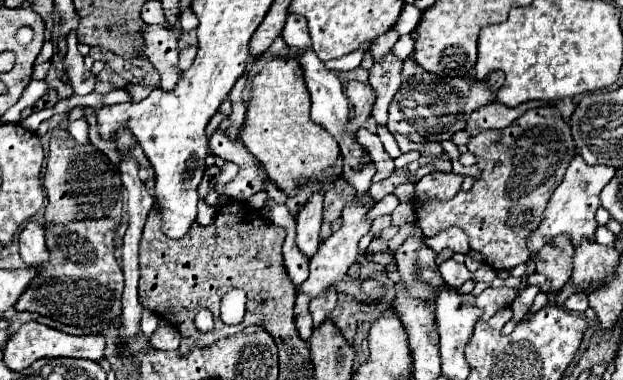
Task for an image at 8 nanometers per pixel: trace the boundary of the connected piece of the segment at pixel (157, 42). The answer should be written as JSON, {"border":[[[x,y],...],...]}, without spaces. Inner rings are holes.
{"border":[[[148,26],[144,30],[144,52],[142,56],[150,60],[150,64],[160,72],[162,90],[172,90],[182,76],[178,70],[178,36],[162,26]]]}

